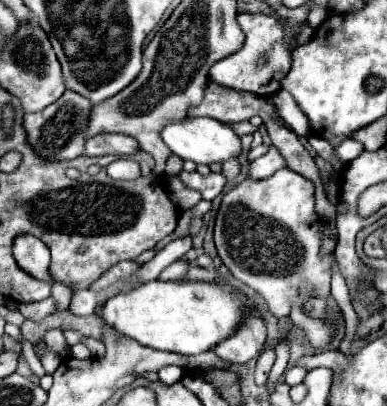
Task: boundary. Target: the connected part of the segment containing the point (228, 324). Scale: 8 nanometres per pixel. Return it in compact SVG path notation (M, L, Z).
M152 280L130 292L110 298L102 306L102 318L120 334L142 346L176 352L182 356L202 354L214 348L240 324L242 310L250 300L230 286L220 288L210 282L162 282Z

